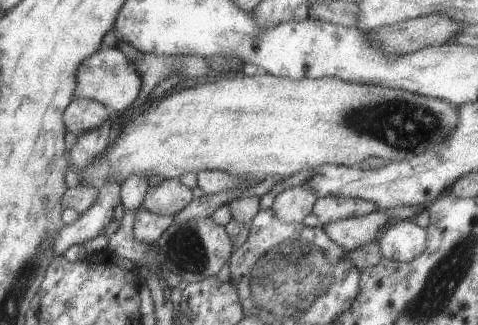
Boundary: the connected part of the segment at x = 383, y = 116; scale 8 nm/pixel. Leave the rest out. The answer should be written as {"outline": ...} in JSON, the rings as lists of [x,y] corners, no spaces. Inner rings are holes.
{"outline":[[[239,71],[233,78],[226,80],[218,77],[214,83],[199,84],[194,87],[182,90],[181,92],[172,92],[171,96],[164,96],[158,100],[150,101],[145,104],[138,116],[134,116],[121,133],[114,128],[111,134],[110,144],[106,146],[103,153],[95,162],[88,165],[82,171],[79,171],[78,182],[80,184],[90,184],[98,190],[100,185],[106,179],[114,179],[122,184],[129,174],[145,174],[146,176],[163,176],[165,179],[178,179],[184,172],[198,171],[224,171],[231,175],[252,175],[262,180],[265,176],[274,176],[278,174],[282,178],[292,175],[300,170],[309,170],[321,164],[344,165],[345,167],[356,167],[358,163],[368,157],[378,157],[386,162],[403,161],[411,156],[430,150],[434,145],[439,145],[455,129],[459,121],[459,108],[455,104],[440,100],[439,98],[427,97],[415,92],[403,91],[397,88],[390,88],[386,85],[368,84],[365,82],[350,82],[336,77],[302,77],[293,79],[290,77],[275,77],[270,73],[258,71],[252,76],[248,76]],[[115,134],[120,135],[118,140],[112,138]]]}

